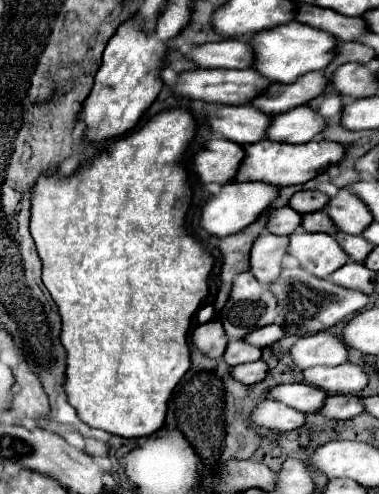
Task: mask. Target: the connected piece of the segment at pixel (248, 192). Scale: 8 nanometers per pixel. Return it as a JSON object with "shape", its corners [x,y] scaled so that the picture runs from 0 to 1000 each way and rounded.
{"shape":[[[604,368],[588,372],[583,389],[546,405],[541,421],[530,425],[530,462],[562,478],[604,478],[646,457],[657,457],[678,437],[731,401],[731,381],[694,368]]]}

